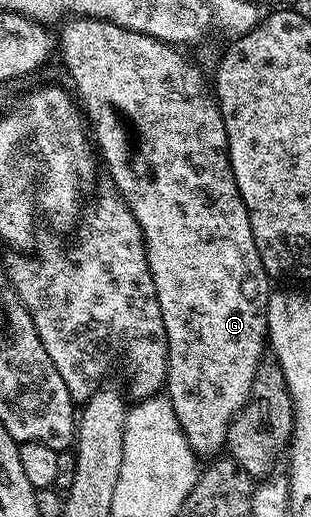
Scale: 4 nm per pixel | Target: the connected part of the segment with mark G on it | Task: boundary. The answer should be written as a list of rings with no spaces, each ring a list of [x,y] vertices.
[[[74,17],[66,20],[60,26],[60,29],[61,61],[65,64],[70,79],[73,80],[74,86],[72,85],[72,88],[75,93],[75,88],[77,88],[78,94],[76,93],[76,96],[79,98],[80,108],[87,118],[92,140],[99,150],[100,158],[102,155],[106,167],[109,168],[109,175],[114,183],[112,186],[116,189],[116,192],[121,194],[121,198],[125,200],[127,207],[135,215],[141,233],[145,237],[147,263],[155,283],[155,295],[159,299],[159,311],[167,335],[169,362],[167,363],[165,389],[171,407],[175,411],[175,419],[179,419],[179,427],[198,458],[212,458],[225,449],[225,440],[229,434],[229,428],[233,426],[233,419],[237,416],[237,412],[248,403],[257,364],[263,360],[263,356],[266,354],[269,331],[267,303],[271,292],[271,286],[269,286],[271,278],[265,272],[263,263],[259,259],[259,251],[255,247],[255,235],[251,231],[247,207],[239,195],[239,187],[235,183],[235,175],[231,171],[227,131],[221,118],[221,109],[211,96],[210,86],[209,89],[205,86],[204,75],[181,54],[184,52],[180,48],[142,33],[127,31],[115,23],[100,21],[94,17]]]

